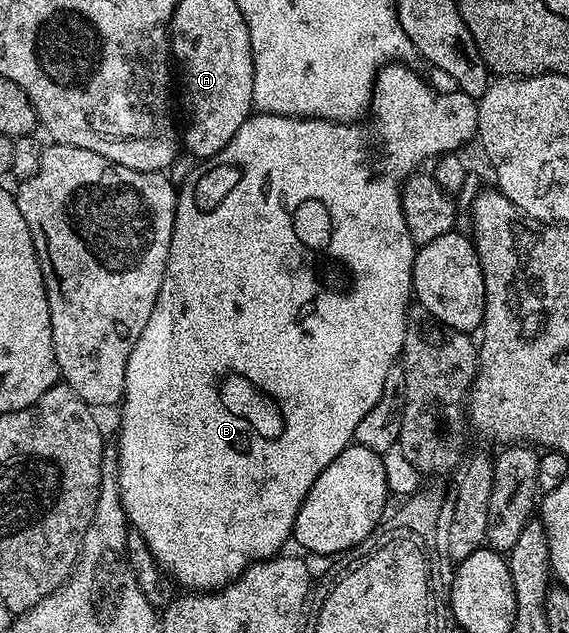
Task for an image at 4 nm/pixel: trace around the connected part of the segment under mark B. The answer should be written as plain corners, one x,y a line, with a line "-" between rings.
391,64
382,67
378,78
374,82
374,97
372,109
369,111
370,122
363,121
361,124
347,124
344,122
328,122
324,118
289,118
283,114
264,114
261,112
251,113
244,124
232,136
232,140
223,150
216,152
216,156
199,161
186,174
182,186
177,187
178,203
174,213
174,227
172,228
172,244
168,248
168,264
164,272
164,284
160,284
160,292
156,296
156,304
152,308
152,316
148,316
148,324
144,324
144,332
140,332
140,340
132,348
132,356
128,356
128,368
126,369
126,391
122,394
120,411
122,410
122,431
118,434
118,487
120,488
120,500
124,504
126,521
133,529
140,532
142,539
148,544
152,556
159,566
170,575
171,579
179,587
190,592
213,592
221,590
241,578
244,571
251,565
263,562
275,557
281,551
281,546
291,541
294,532
294,521
312,488
316,484
316,476
340,456
347,446
354,442
356,424
380,400
380,392
384,392
384,376
399,361
404,336
408,311
412,305
412,268
414,267
414,252
416,244
408,232
408,224
404,220
402,211
402,183
419,169
418,166
425,158
437,159
443,154
461,151
465,142
474,142
478,133
478,103
467,94
453,92
454,94
437,94
434,90
426,87
426,82
416,74
409,65

